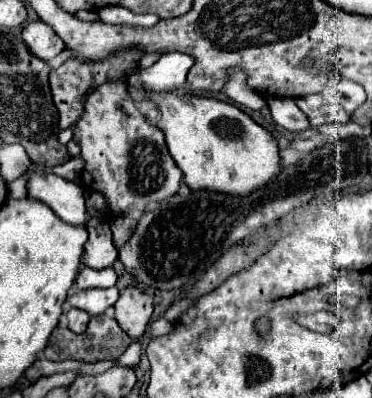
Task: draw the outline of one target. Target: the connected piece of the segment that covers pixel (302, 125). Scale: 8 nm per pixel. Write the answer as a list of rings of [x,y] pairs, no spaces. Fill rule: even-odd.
[[[266,98],[268,107],[272,111],[272,118],[278,125],[282,125],[288,131],[306,131],[310,127],[308,117],[296,107],[294,99]]]

